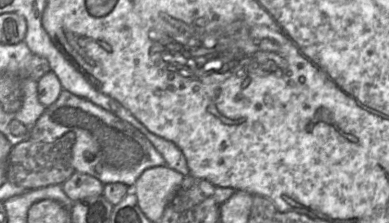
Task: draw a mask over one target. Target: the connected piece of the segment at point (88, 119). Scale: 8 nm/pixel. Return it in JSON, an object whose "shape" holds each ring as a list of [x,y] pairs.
{"shape":[[[62,89],[58,99],[46,107],[37,120],[31,131],[31,139],[53,142],[66,133],[75,136],[72,148],[75,172],[91,175],[104,185],[123,183],[133,190],[146,169],[165,166],[162,155],[138,129],[93,102]]]}

